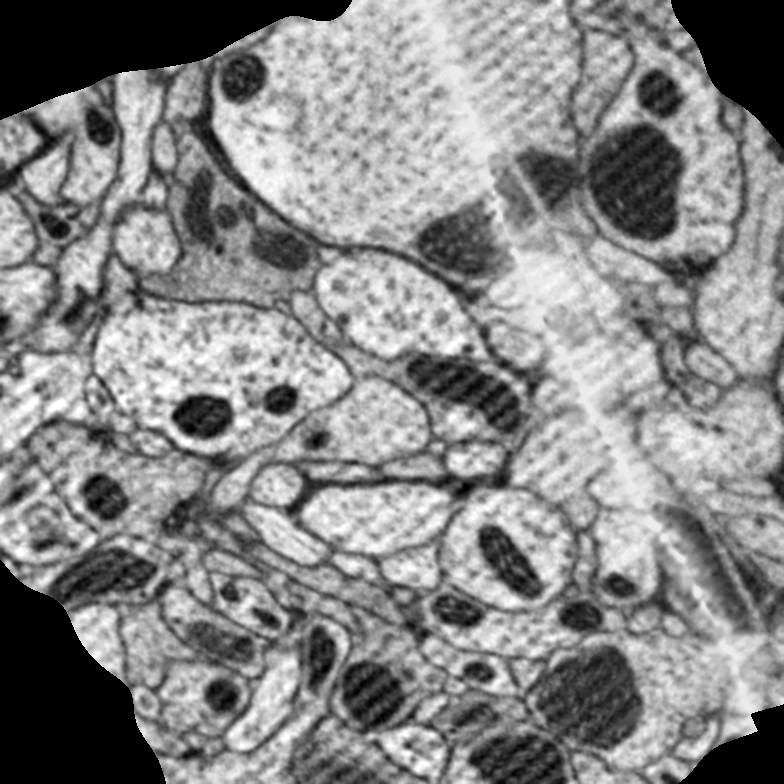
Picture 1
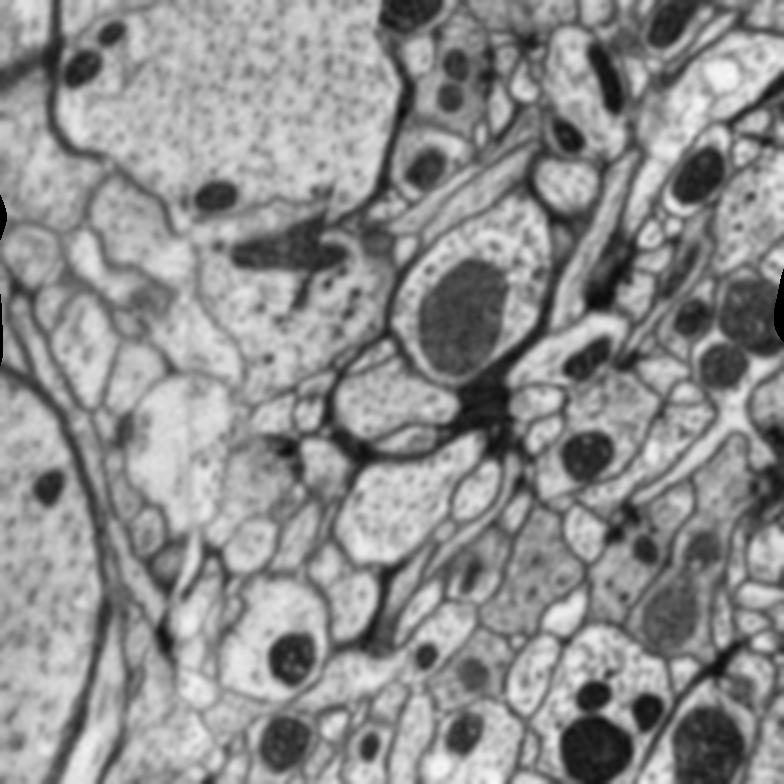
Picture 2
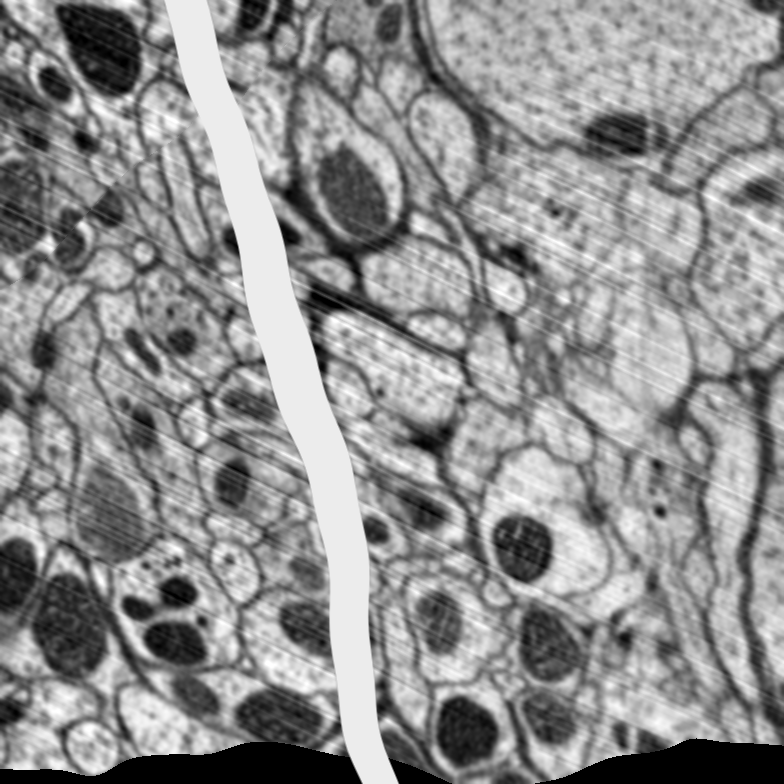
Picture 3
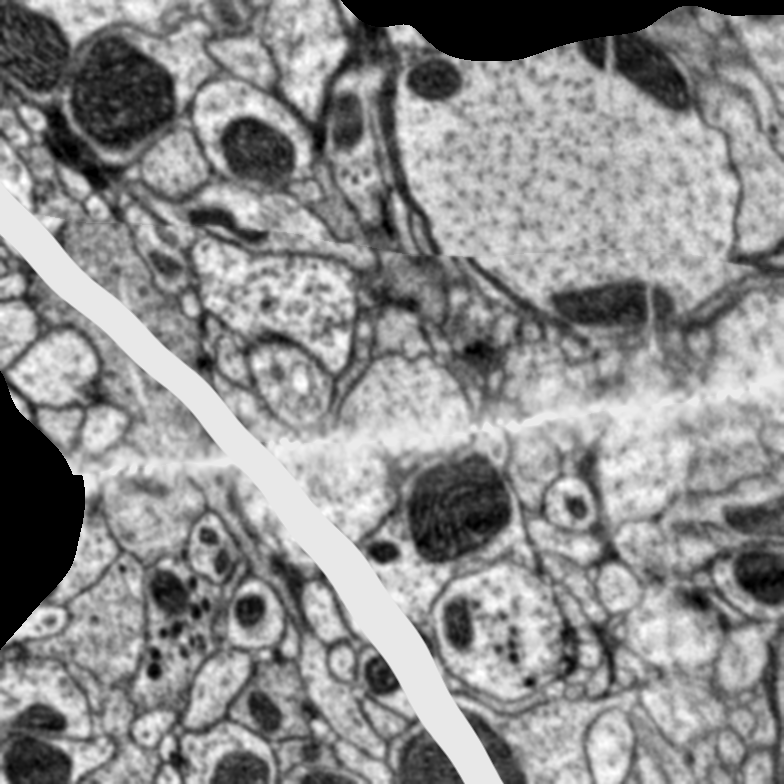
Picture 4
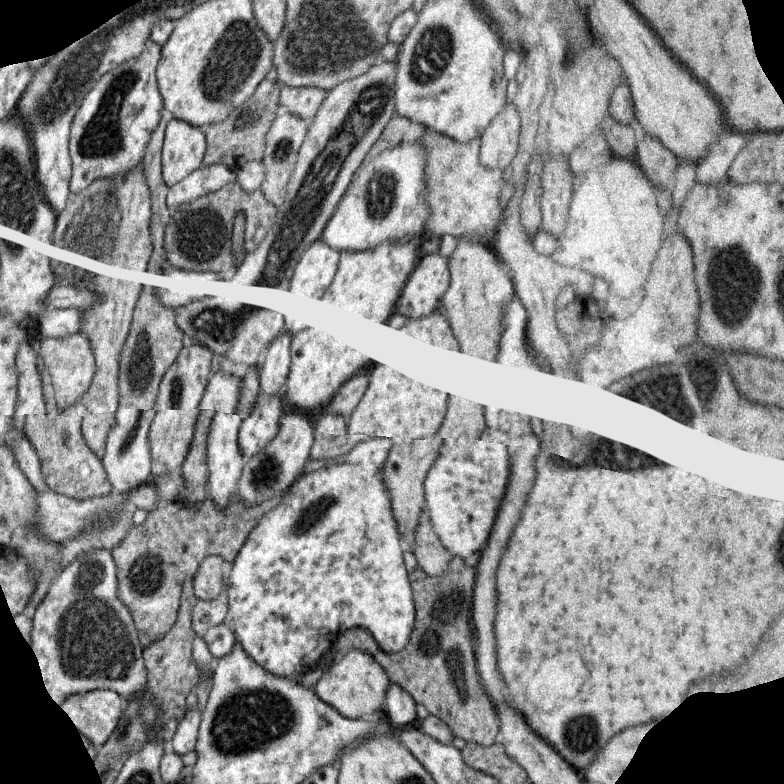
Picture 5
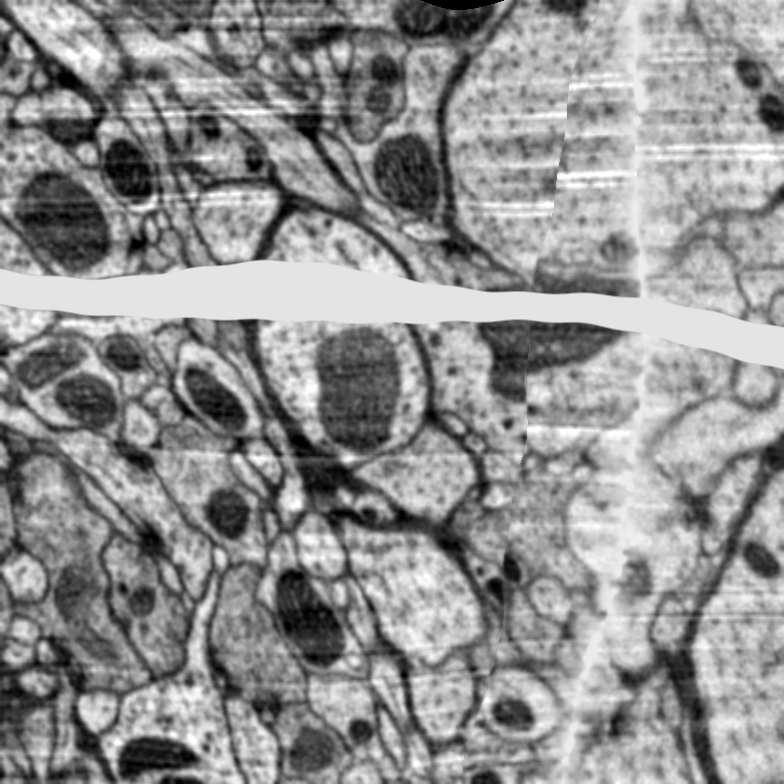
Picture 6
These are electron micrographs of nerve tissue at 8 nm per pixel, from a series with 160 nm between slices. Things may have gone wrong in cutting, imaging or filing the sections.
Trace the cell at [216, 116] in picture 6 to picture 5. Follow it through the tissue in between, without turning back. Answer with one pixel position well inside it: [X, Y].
[380, 774]

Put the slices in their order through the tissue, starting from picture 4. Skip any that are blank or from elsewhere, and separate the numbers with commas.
4, 1, 5, 3, 2, 6

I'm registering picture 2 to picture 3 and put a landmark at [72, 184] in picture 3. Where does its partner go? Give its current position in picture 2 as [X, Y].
[693, 272]

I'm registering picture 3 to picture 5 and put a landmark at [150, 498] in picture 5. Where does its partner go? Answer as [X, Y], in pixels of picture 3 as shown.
[135, 272]

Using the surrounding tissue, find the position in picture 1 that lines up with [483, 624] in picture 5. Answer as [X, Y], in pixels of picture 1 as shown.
[278, 202]

